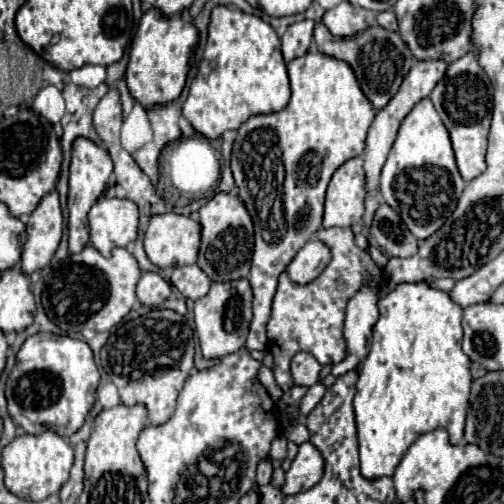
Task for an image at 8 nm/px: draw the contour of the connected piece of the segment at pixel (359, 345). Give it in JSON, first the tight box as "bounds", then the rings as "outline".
{"bounds":[331,276,381,376],"outline":[[[365,276],[365,286],[359,292],[355,292],[347,302],[343,334],[347,340],[347,358],[331,368],[333,376],[341,376],[353,370],[369,354],[373,326],[379,320],[379,298],[381,296],[377,290],[377,280],[373,276]]]}

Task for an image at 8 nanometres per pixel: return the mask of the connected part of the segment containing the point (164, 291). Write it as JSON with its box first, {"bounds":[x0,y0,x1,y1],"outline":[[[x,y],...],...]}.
{"bounds":[137,274,171,308],"outline":[[[143,274],[137,284],[137,298],[143,306],[157,308],[171,294],[171,284],[167,284],[159,274]]]}

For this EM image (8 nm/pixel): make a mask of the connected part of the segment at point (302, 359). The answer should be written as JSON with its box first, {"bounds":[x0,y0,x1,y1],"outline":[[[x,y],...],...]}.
{"bounds":[291,352,321,386],"outline":[[[299,352],[291,360],[291,378],[297,386],[313,386],[319,382],[321,364],[307,352]]]}

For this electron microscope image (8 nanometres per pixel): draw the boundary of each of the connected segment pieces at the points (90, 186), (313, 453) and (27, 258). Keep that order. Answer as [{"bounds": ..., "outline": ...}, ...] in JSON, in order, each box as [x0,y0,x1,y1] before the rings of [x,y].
[{"bounds":[69,138,113,252],"outline":[[[77,138],[73,142],[73,152],[71,152],[71,166],[69,166],[69,250],[81,252],[89,244],[89,232],[87,232],[87,212],[89,208],[101,198],[101,194],[107,188],[107,180],[113,172],[113,162],[109,152],[103,146],[97,146],[89,138]]]},{"bounds":[279,442,323,496],"outline":[[[305,442],[299,446],[299,452],[295,460],[291,462],[291,468],[285,472],[285,482],[279,488],[283,496],[299,494],[301,490],[313,488],[323,476],[323,460],[317,448],[313,448],[311,442]]]},{"bounds":[21,194,63,274],"outline":[[[47,194],[39,206],[25,218],[27,224],[27,242],[21,254],[21,272],[33,274],[45,268],[63,234],[63,214],[59,208],[59,194]]]}]

